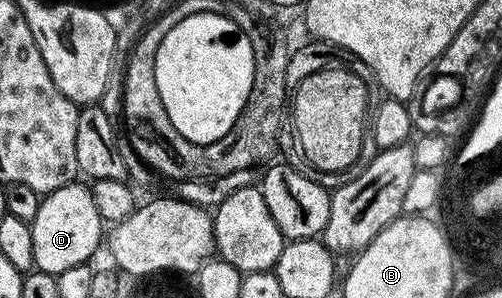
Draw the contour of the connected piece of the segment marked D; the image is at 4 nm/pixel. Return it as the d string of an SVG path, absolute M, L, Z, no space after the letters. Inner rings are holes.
M66 183L61 189L42 196L37 217L30 223L35 267L50 275L60 275L65 269L73 269L73 265L87 263L90 255L98 249L99 242L102 239L104 242L105 220L99 216L91 187L82 187L81 183Z

